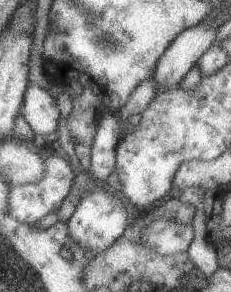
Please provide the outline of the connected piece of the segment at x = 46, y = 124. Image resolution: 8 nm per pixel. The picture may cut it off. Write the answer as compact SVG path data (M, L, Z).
M32 83L28 86L23 103L23 113L38 138L50 135L58 129L60 109L58 109L56 98L52 97L46 89Z

